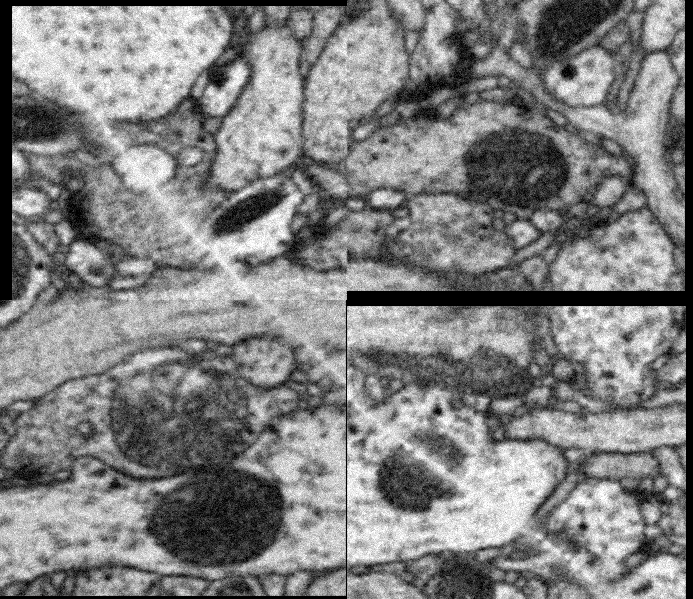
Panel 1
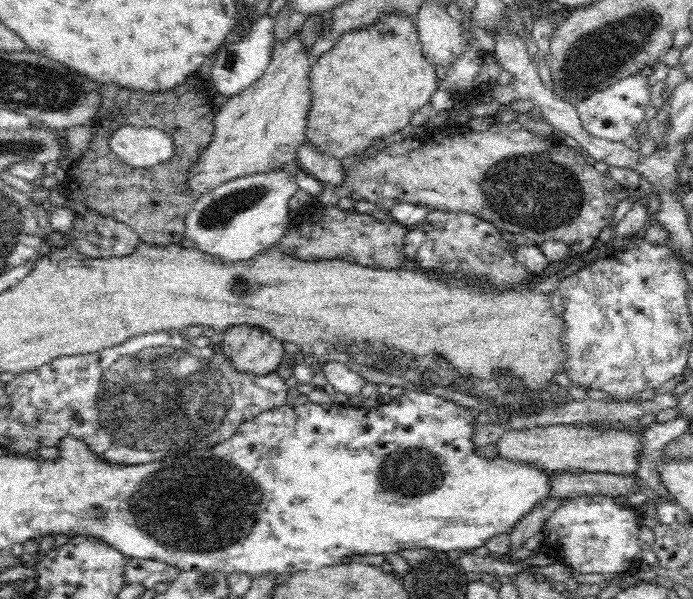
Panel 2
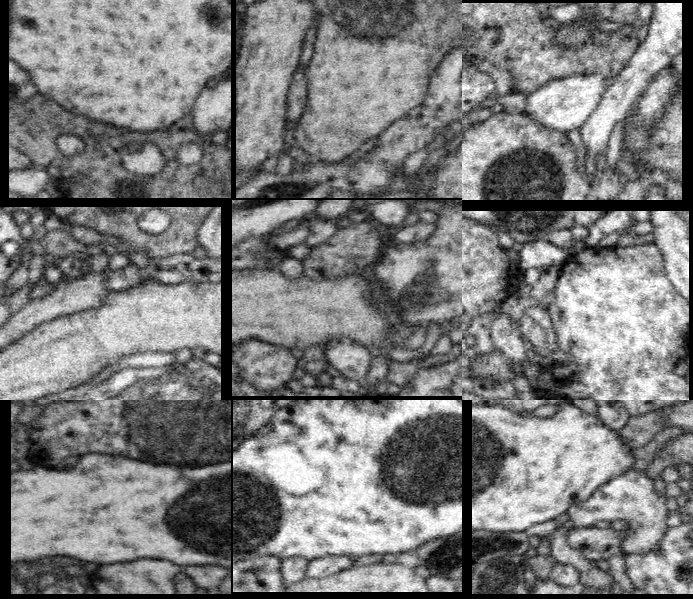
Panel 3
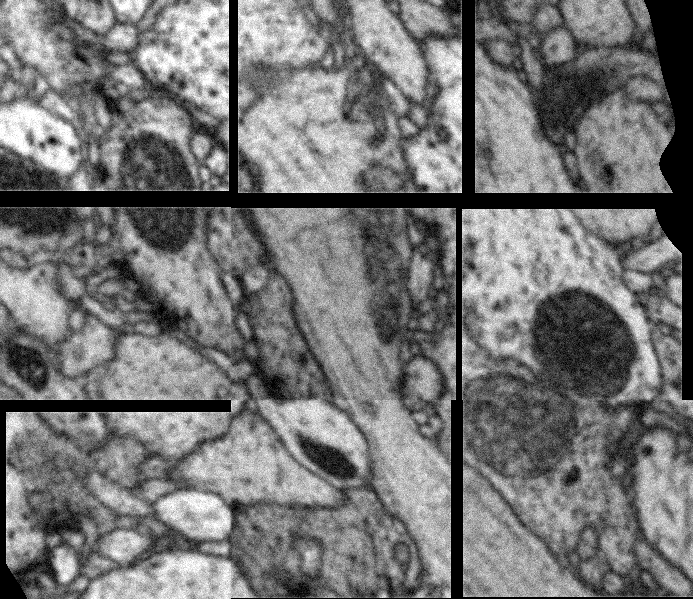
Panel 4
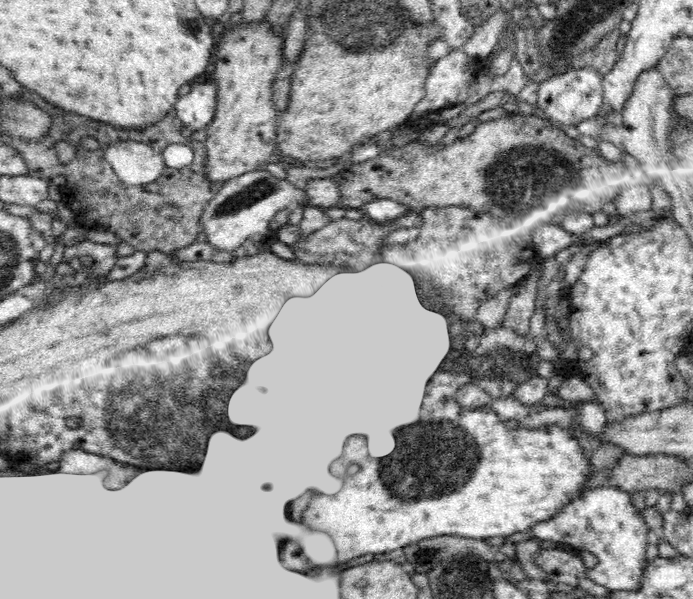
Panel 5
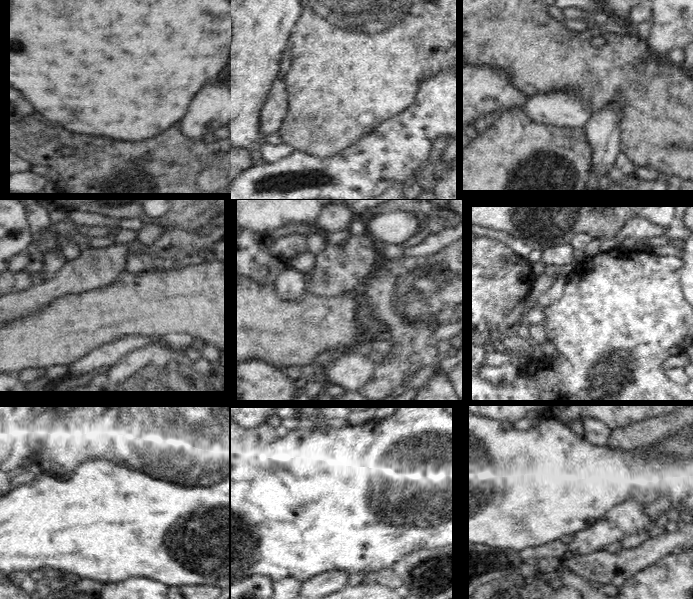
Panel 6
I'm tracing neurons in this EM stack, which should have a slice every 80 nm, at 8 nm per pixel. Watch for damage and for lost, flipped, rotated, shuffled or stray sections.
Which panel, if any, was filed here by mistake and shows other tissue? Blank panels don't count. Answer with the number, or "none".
none

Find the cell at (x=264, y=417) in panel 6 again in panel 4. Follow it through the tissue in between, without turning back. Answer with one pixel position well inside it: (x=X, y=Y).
(x=422, y=380)

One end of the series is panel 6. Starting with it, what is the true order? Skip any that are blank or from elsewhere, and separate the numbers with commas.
6, 3, 5, 1, 2, 4

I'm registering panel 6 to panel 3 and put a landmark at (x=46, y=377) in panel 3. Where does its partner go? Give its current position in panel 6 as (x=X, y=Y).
(x=56, y=348)

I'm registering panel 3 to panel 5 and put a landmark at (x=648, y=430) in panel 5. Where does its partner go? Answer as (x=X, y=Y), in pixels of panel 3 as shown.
(x=667, y=413)

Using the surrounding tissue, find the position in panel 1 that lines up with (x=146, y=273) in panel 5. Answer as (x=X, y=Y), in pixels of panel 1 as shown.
(x=162, y=285)

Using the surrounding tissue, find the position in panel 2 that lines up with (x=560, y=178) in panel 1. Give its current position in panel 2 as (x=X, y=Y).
(x=581, y=210)

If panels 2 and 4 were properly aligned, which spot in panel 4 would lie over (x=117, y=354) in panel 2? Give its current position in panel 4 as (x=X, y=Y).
(x=496, y=478)

